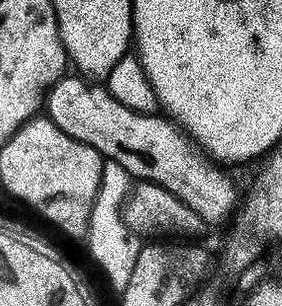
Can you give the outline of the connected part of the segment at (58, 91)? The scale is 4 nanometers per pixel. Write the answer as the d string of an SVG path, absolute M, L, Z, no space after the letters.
M80 75L60 77L47 90L43 113L55 123L55 127L59 127L59 131L63 131L63 135L71 135L71 139L79 139L79 143L95 147L95 151L99 151L105 161L113 161L119 167L123 167L130 178L138 182L150 181L163 187L163 191L171 191L171 195L187 203L187 207L191 207L191 211L195 211L195 215L199 215L206 226L221 225L234 216L239 205L236 183L224 173L226 170L218 162L214 161L176 121L168 116L157 117L156 112L131 111L131 107L123 107L123 103L119 103L119 99L115 99L115 95L111 95L104 84Z

